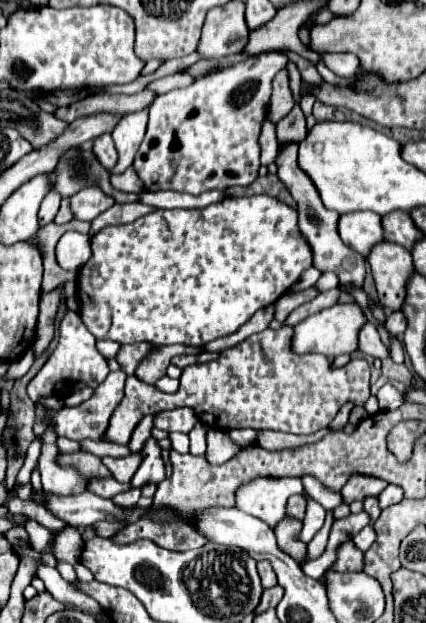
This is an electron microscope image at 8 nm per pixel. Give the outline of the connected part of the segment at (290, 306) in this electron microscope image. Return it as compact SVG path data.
M307 288L307 290L287 292L287 294L283 294L283 296L275 302L275 314L273 314L273 318L279 320L279 322L283 322L283 320L289 316L291 310L295 310L297 306L309 302L309 300L315 298L317 294L319 294L319 292L317 292L315 288Z

